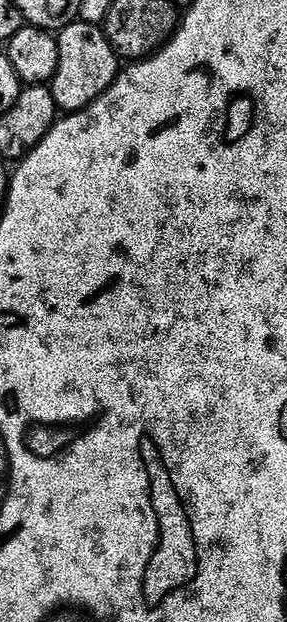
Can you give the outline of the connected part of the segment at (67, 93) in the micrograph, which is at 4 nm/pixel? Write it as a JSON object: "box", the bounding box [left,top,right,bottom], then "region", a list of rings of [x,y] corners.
{"box":[50,20,118,112],"region":[[[73,20],[56,38],[57,70],[53,72],[50,89],[57,107],[64,112],[83,110],[99,94],[103,94],[118,73],[118,55],[100,26]]]}

